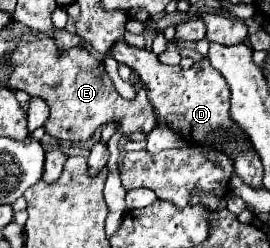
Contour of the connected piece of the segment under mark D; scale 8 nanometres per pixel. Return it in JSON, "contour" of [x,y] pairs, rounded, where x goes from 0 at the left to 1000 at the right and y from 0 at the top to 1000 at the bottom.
{"contour":[[[459,161],[415,194],[407,226],[444,258],[481,266],[519,306],[541,347],[548,403],[570,427],[578,500],[659,540],[696,589],[748,589],[748,565],[793,565],[793,532],[807,532],[807,516],[822,516],[822,532],[852,532],[852,548],[881,548],[881,565],[919,565],[911,532],[852,484],[852,355],[830,306],[793,282],[763,234],[719,250],[704,282],[674,282],[667,266],[607,266],[570,210],[474,185]]]}

